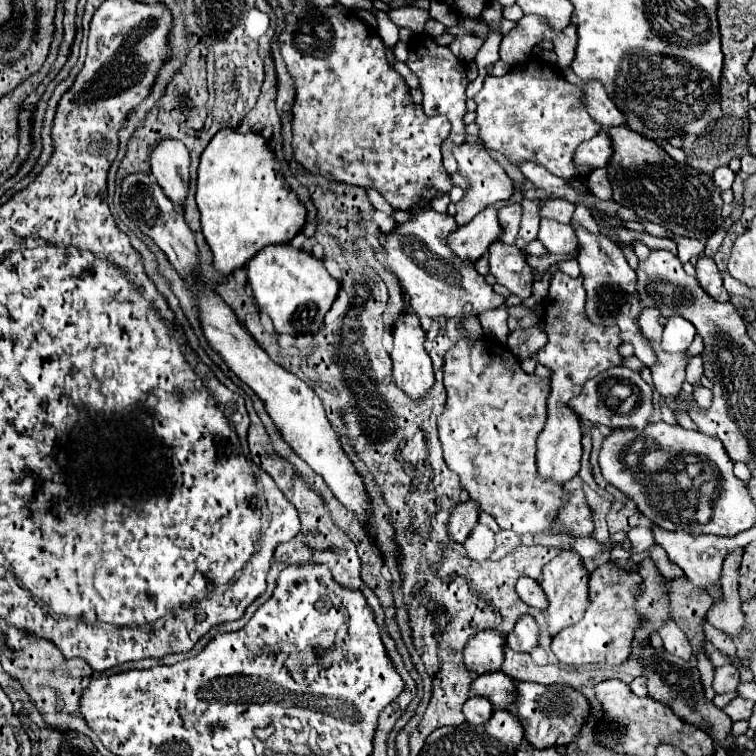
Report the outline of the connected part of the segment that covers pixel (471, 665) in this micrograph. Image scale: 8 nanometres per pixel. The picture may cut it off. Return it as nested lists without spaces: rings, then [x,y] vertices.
[[[486,629],[468,639],[462,651],[464,667],[474,675],[484,675],[498,671],[504,661],[502,649],[502,633]]]

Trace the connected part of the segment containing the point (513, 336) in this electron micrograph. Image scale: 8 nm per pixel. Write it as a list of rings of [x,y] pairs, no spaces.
[[[530,327],[530,329],[520,329],[510,333],[506,345],[512,349],[512,353],[518,359],[526,359],[536,355],[546,343],[548,343],[548,337],[542,331],[542,327]]]

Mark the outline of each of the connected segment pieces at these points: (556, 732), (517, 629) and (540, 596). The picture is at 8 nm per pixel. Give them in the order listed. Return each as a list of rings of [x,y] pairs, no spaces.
[[[518,683],[516,701],[506,707],[506,711],[518,717],[518,721],[524,727],[526,741],[536,749],[554,747],[554,745],[564,747],[566,743],[570,743],[576,737],[584,719],[588,717],[588,709],[590,709],[588,701],[580,691],[566,685],[538,685],[538,683]]]
[[[522,615],[518,623],[514,625],[512,633],[506,637],[506,643],[514,651],[530,651],[532,647],[538,645],[538,625],[532,615]]]
[[[520,577],[518,583],[516,583],[516,591],[520,595],[520,599],[530,605],[530,607],[536,607],[540,611],[544,611],[544,607],[548,607],[548,601],[544,599],[544,591],[540,589],[540,585],[530,579],[530,577]]]

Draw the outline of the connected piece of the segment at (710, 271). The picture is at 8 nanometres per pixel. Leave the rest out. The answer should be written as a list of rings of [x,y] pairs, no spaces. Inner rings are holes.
[[[702,257],[696,263],[696,277],[698,277],[700,285],[704,287],[704,291],[708,291],[708,295],[712,295],[716,301],[728,301],[728,293],[722,285],[720,271],[712,257]]]

